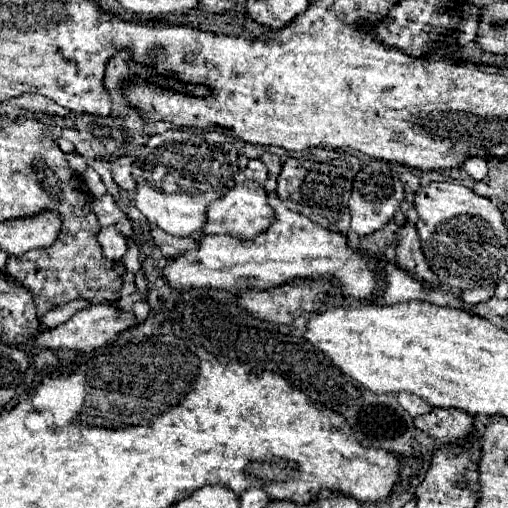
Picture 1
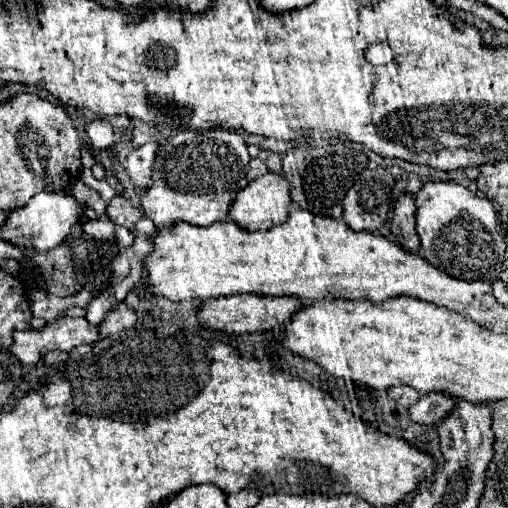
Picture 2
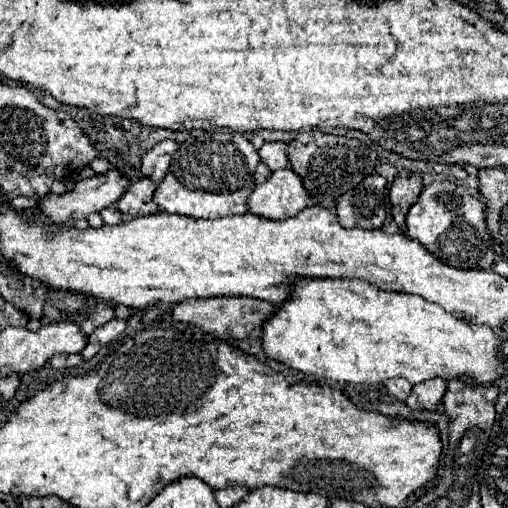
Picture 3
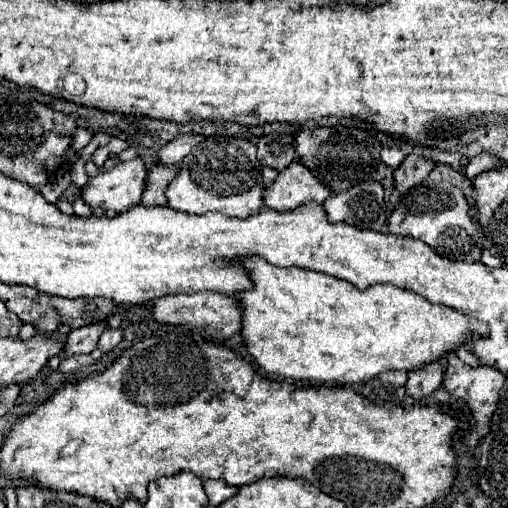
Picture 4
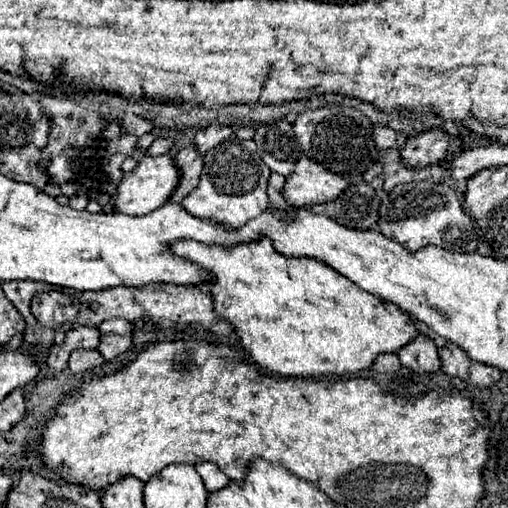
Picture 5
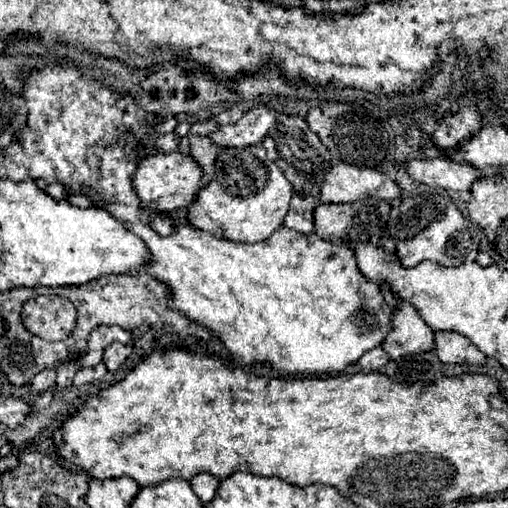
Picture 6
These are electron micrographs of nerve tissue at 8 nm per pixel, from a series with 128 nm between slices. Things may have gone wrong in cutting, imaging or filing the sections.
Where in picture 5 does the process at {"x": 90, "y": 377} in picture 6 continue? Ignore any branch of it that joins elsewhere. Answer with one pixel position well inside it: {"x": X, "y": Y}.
{"x": 81, "y": 361}

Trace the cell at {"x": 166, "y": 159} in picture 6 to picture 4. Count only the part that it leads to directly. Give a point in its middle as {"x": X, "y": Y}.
{"x": 120, "y": 189}

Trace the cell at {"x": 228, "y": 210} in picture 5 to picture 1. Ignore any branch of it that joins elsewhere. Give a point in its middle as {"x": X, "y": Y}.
{"x": 178, "y": 174}

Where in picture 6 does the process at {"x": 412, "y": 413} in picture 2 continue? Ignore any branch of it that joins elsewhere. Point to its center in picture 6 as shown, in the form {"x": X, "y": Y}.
{"x": 410, "y": 338}

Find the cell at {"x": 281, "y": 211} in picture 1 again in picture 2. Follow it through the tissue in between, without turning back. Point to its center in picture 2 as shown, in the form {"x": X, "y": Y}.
{"x": 311, "y": 258}

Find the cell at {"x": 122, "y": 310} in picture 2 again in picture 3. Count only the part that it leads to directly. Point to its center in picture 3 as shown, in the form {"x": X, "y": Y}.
{"x": 101, "y": 337}

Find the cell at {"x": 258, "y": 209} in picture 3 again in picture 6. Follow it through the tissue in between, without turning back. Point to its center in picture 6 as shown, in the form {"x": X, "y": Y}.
{"x": 346, "y": 184}

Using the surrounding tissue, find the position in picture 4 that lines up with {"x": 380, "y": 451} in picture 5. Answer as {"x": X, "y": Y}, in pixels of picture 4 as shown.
{"x": 376, "y": 447}

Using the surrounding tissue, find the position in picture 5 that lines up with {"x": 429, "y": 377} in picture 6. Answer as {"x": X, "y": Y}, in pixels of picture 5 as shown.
{"x": 429, "y": 378}

